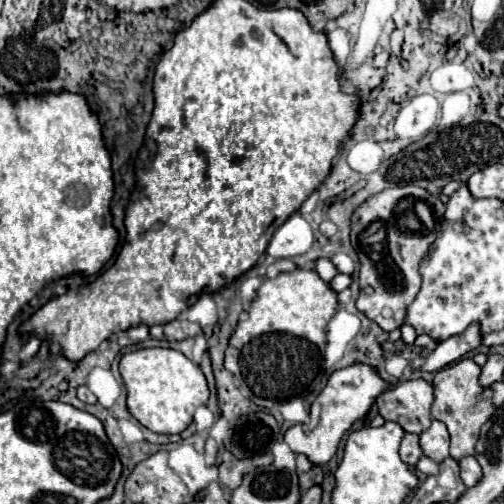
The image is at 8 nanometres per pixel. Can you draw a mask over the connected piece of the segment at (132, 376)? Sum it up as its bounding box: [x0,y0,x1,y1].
[119,348,209,434]

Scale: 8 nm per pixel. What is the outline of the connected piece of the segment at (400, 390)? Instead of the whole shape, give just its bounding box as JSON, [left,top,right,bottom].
[377,378,433,434]

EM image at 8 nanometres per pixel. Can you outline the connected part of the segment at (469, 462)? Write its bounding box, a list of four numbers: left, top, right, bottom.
[459,456,483,488]

